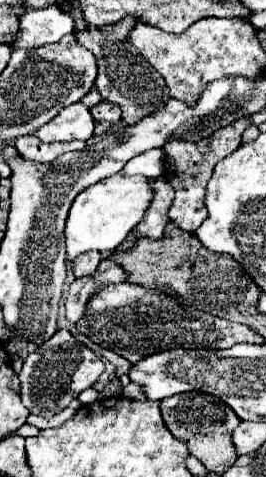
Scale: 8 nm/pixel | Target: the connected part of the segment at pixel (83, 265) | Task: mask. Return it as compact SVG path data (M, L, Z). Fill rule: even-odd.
M92 250L92 252L84 252L80 258L76 258L76 260L72 262L76 278L94 274L94 270L98 268L98 262L100 262L100 260L102 260L102 254L100 254L100 252L94 252L94 250Z

